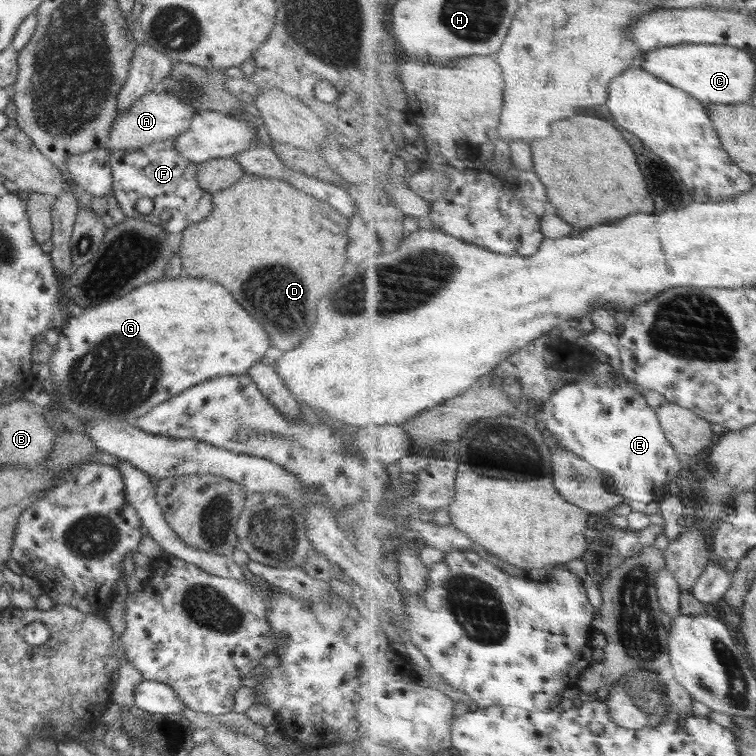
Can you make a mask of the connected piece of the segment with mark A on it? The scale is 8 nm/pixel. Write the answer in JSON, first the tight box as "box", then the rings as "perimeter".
{"box":[104,91,194,152],"perimeter":[[[151,91],[140,96],[122,113],[117,113],[108,133],[108,146],[104,149],[108,152],[136,151],[152,142],[174,139],[188,129],[194,114],[192,106],[184,100],[163,91]]]}

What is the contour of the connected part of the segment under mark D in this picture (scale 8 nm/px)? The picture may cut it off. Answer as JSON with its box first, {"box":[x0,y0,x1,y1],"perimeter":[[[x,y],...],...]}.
{"box":[177,172,348,350],"perimeter":[[[246,172],[232,186],[212,194],[211,210],[210,215],[181,232],[177,252],[187,276],[216,281],[228,288],[236,302],[264,326],[272,346],[280,350],[294,348],[308,336],[322,294],[344,274],[344,264],[348,264],[348,220],[326,202],[292,188],[284,180]]]}

